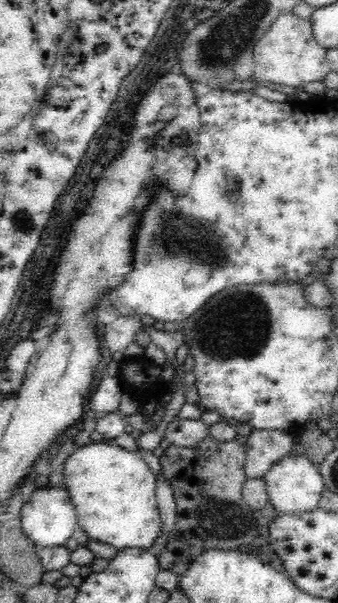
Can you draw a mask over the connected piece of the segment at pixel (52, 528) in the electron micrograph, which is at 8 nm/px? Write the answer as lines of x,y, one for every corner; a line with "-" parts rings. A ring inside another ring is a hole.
50,486
49,489
37,489
31,493
29,503
20,511
23,532
37,546
60,546
73,535
78,517
71,496
65,488

